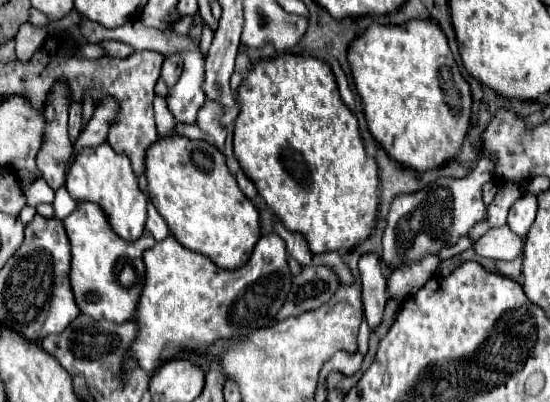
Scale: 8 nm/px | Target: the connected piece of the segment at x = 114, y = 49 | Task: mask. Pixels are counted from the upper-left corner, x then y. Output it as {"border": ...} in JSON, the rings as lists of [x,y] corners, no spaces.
{"border":[[[104,41],[102,43],[104,47],[106,47],[106,55],[110,55],[110,57],[128,57],[128,55],[132,55],[132,53],[124,53],[126,51],[126,45],[124,43],[118,43],[118,41]]]}

